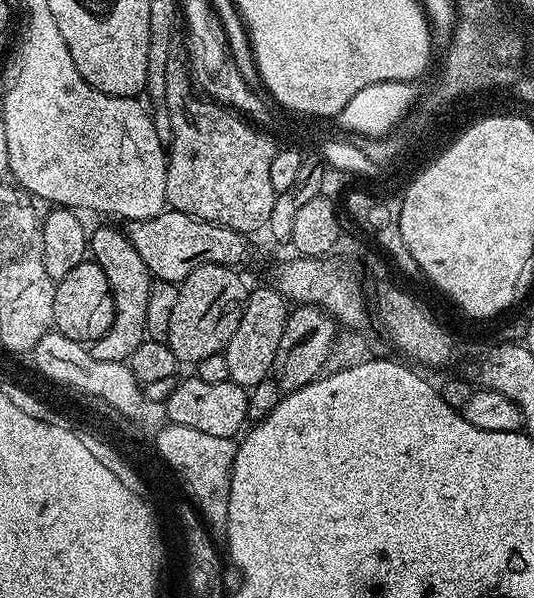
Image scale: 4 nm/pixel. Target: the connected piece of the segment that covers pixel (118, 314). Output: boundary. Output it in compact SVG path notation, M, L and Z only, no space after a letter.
M98 227L89 232L88 251L93 262L104 269L104 277L108 277L108 285L112 289L112 301L114 302L114 316L112 325L104 337L100 337L95 343L89 344L88 350L96 361L112 361L113 363L126 363L136 349L145 343L148 336L146 322L148 321L148 293L152 276L148 265L144 265L144 257L136 253L136 245L126 236L125 230L118 227Z

